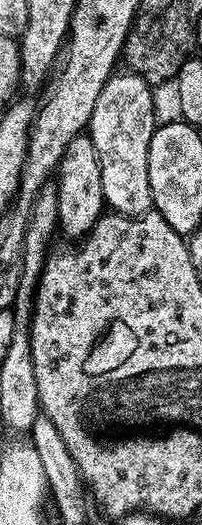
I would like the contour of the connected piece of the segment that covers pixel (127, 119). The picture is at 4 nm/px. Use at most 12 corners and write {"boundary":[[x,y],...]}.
{"boundary":[[138,74],[103,84],[87,127],[104,205],[154,209],[153,94]]}

